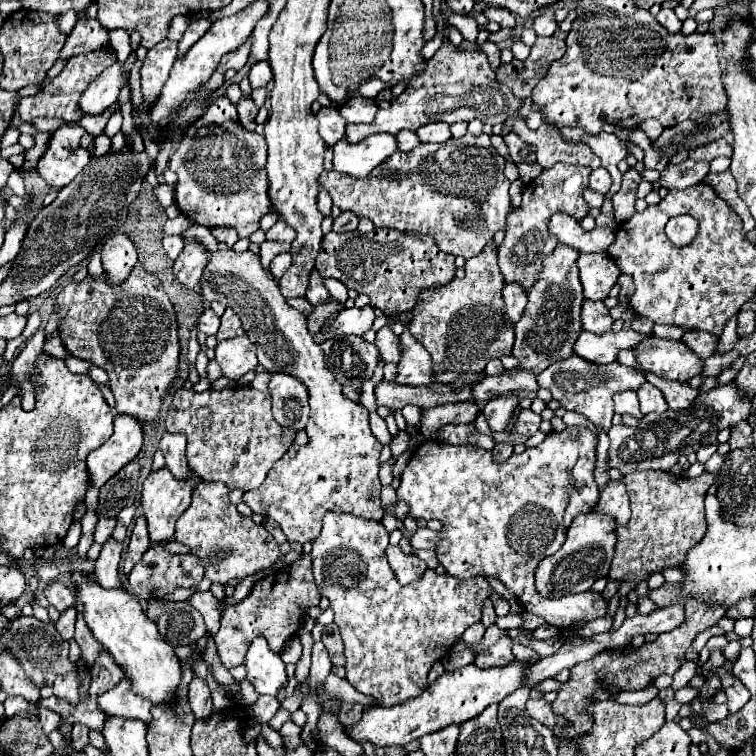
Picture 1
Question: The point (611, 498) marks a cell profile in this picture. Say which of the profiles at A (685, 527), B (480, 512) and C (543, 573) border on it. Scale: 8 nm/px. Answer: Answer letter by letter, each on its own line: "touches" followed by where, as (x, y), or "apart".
A: touches (629, 502)
B: touches (598, 499)
C: touches (607, 514)

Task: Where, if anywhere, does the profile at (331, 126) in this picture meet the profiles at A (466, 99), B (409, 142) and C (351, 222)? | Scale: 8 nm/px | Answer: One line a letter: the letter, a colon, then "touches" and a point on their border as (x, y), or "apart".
A: touches (345, 130)
B: apart
C: apart

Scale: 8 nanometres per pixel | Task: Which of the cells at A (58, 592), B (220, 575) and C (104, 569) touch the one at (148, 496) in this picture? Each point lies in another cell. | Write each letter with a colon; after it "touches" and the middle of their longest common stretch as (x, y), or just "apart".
A: apart
B: touches (184, 510)
C: apart

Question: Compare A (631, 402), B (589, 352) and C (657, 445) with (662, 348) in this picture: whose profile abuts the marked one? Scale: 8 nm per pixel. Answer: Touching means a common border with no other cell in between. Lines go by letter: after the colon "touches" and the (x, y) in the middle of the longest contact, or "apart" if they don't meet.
A: apart
B: touches (640, 343)
C: apart

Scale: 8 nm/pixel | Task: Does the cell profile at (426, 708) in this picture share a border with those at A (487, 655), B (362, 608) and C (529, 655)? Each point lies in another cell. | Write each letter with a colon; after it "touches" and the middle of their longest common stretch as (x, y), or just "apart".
A: touches (493, 667)
B: touches (405, 699)
C: touches (521, 661)

